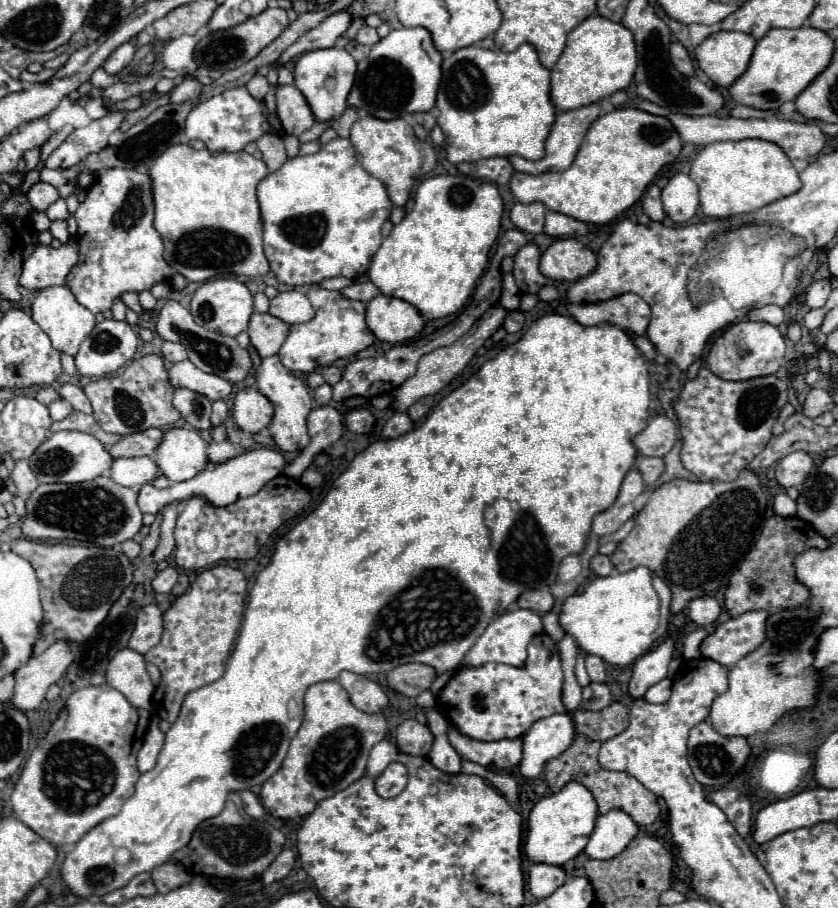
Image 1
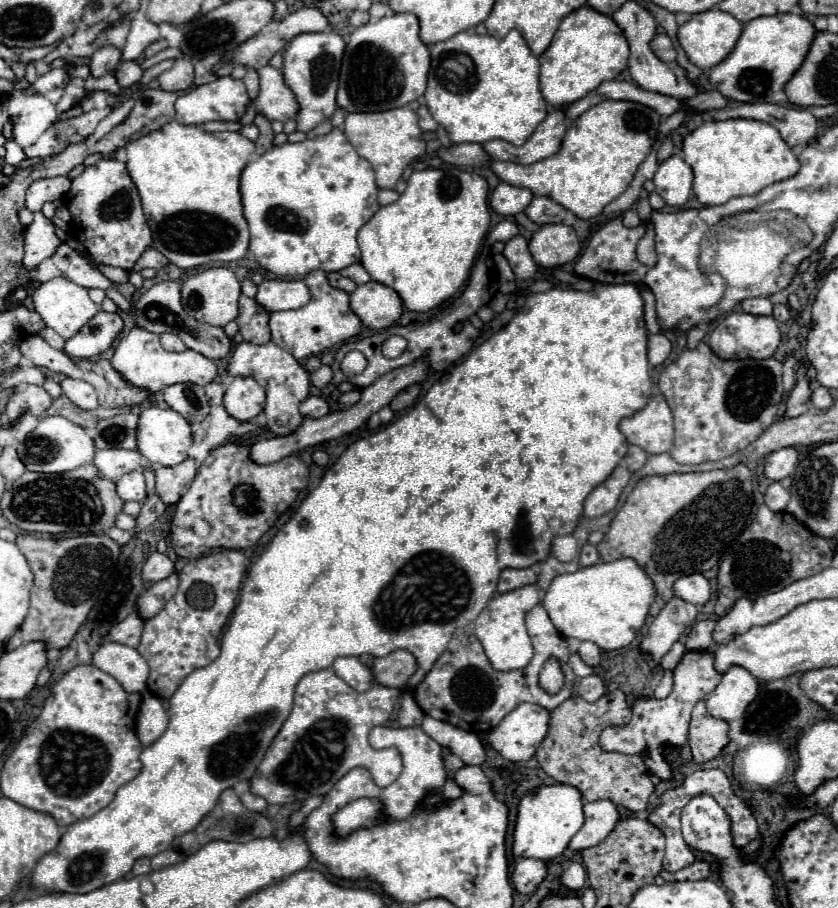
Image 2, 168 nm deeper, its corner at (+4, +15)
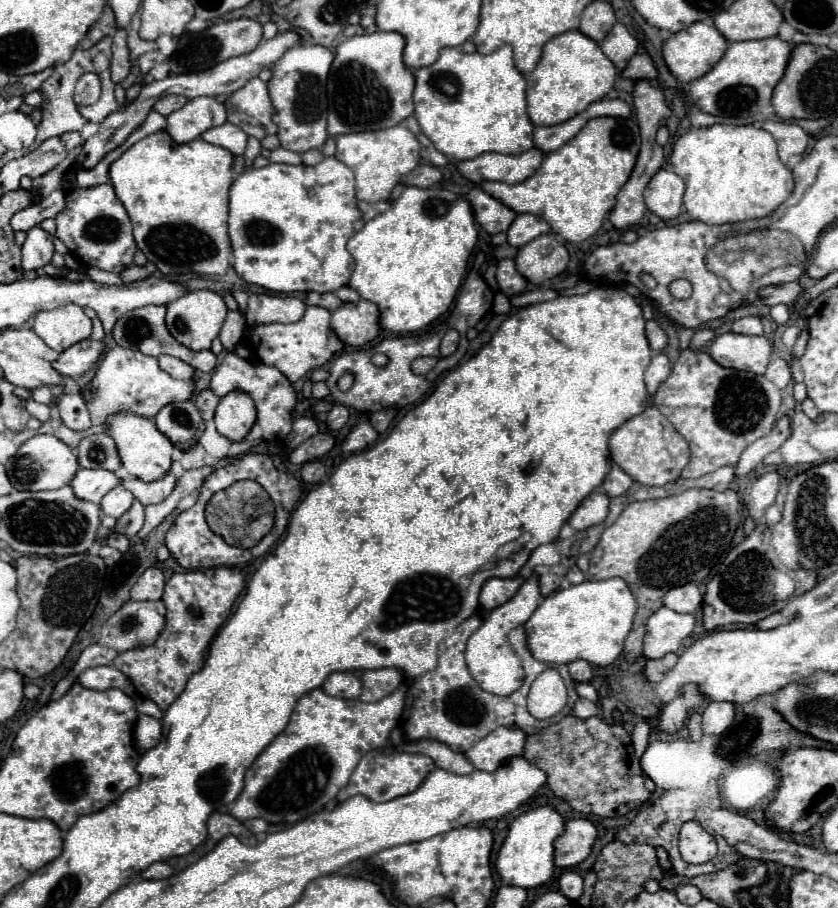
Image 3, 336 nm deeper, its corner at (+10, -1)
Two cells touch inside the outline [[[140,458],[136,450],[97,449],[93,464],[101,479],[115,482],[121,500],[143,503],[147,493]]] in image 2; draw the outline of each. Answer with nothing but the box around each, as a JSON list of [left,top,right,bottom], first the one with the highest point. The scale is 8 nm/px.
[[93,448,143,482],[115,469,147,503]]

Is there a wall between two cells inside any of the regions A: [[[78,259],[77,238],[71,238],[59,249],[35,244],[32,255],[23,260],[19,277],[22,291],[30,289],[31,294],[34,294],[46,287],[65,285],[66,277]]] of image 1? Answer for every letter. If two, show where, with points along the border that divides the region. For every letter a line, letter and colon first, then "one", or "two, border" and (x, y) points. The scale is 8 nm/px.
A: one

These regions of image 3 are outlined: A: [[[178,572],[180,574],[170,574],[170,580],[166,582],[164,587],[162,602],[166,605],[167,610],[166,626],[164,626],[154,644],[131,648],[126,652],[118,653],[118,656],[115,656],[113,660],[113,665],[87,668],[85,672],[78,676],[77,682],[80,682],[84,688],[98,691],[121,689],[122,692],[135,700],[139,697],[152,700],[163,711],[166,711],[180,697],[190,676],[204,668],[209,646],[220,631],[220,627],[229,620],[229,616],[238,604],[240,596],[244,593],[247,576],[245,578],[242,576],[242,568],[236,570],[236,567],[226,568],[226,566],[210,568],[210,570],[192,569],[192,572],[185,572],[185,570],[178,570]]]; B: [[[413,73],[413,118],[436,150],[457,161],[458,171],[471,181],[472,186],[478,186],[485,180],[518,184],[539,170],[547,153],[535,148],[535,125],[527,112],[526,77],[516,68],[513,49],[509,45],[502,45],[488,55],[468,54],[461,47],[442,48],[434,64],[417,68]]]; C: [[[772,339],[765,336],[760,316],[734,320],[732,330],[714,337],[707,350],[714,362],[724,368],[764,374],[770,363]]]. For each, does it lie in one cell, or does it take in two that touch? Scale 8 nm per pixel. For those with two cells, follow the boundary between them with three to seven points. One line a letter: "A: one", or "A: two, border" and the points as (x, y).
A: two, border (112, 665), (130, 680), (130, 684), (138, 697)
B: two, border (534, 147), (532, 146), (515, 154), (491, 151), (457, 161)
C: two, border (730, 331), (747, 334), (764, 335)

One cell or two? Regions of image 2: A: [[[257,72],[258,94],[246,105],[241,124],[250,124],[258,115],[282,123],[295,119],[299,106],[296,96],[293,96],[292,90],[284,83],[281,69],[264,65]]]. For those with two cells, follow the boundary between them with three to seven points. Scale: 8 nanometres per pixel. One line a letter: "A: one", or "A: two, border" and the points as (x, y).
A: one

